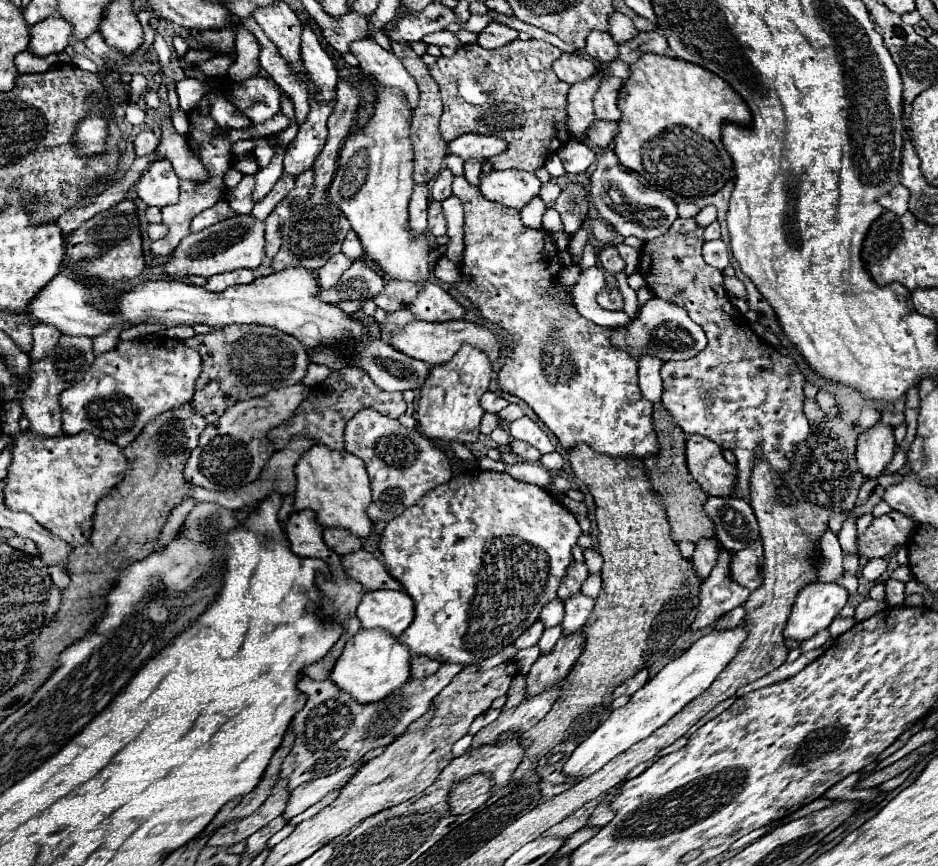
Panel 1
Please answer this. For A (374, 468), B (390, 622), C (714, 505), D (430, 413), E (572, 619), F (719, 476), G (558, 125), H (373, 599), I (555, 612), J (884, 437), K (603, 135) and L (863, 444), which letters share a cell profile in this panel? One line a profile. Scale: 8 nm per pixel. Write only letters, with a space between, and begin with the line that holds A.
A
B H
C
D
E
F
G
I
J L
K

